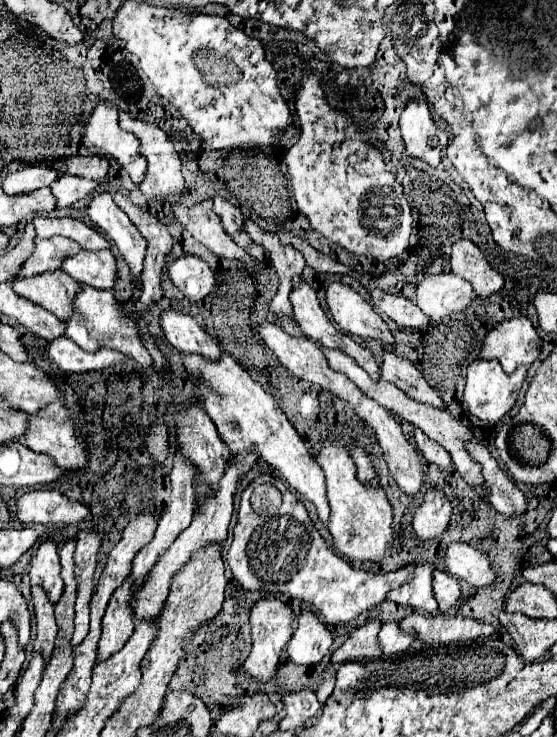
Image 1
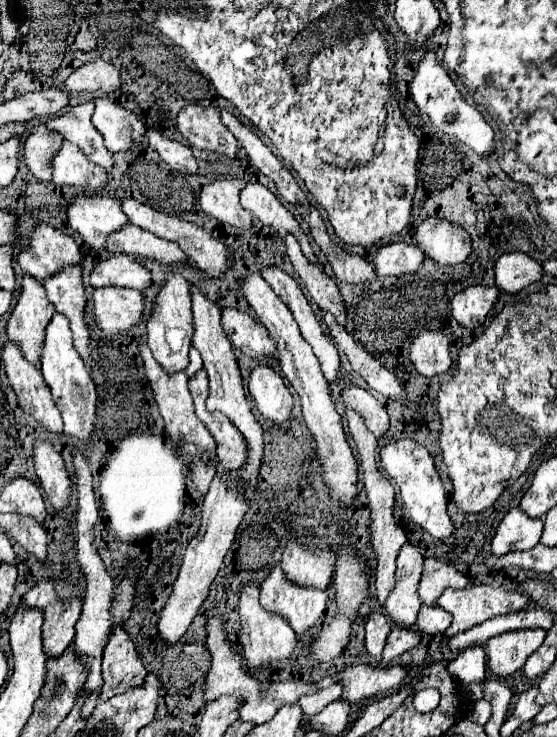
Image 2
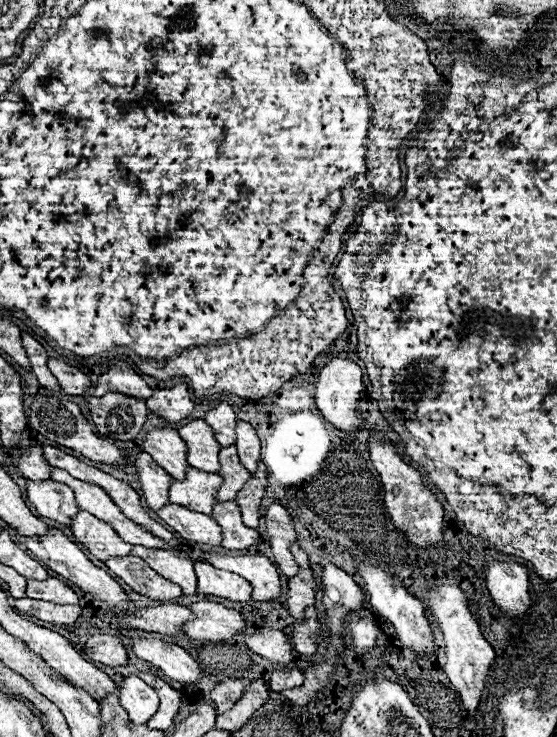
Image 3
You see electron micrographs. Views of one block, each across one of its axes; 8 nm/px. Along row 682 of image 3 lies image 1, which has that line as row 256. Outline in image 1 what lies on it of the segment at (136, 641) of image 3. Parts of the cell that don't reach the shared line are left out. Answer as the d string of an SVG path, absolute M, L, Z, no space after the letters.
M182 256L168 268L170 280L176 288L184 292L184 296L192 302L204 300L208 294L212 294L216 286L216 274L210 270L210 266L196 258L196 256Z

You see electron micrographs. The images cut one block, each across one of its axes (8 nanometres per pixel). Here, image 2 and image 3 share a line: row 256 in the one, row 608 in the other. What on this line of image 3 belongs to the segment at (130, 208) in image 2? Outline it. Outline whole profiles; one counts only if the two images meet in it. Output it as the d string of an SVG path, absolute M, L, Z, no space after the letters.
M200 600L196 604L190 604L188 608L196 612L196 620L184 626L184 632L190 638L204 642L228 642L236 634L246 632L246 620L238 610L210 600Z

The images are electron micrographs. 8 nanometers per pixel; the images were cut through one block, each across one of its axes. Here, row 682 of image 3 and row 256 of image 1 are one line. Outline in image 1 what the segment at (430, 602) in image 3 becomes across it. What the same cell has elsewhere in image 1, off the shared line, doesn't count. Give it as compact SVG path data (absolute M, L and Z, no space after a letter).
M460 240L452 246L452 272L468 280L480 298L488 298L504 286L502 274L488 264L472 240Z

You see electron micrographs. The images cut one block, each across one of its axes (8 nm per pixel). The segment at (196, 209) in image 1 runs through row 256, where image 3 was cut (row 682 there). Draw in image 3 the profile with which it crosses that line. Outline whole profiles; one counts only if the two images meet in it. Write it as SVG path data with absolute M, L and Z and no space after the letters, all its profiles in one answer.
M246 678L216 684L216 688L212 692L212 700L214 700L214 708L218 710L218 714L224 714L226 710L230 710L242 698L248 684L250 684L250 680L246 680Z

